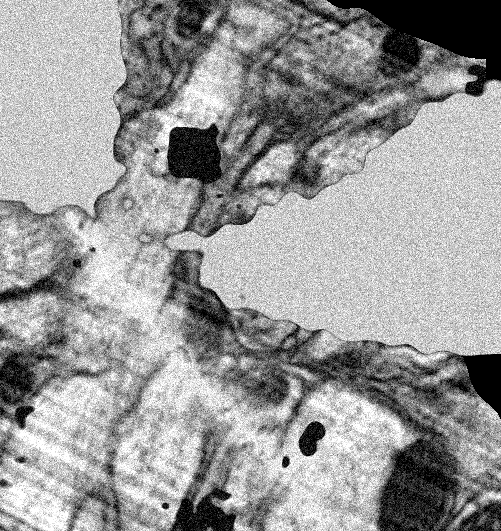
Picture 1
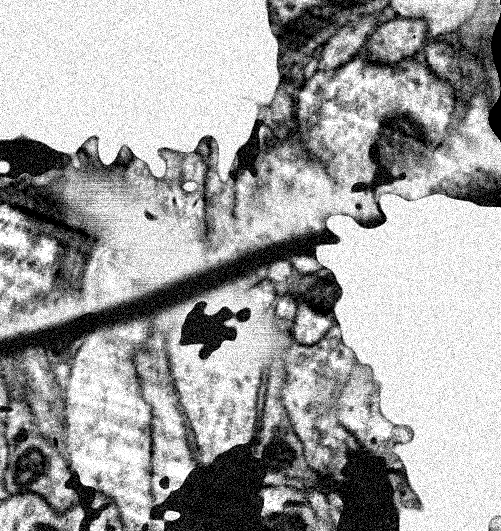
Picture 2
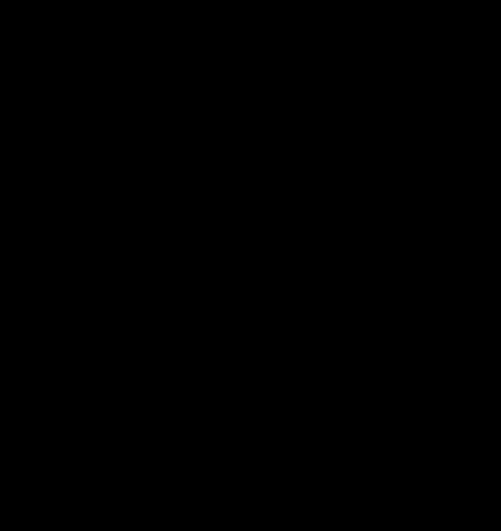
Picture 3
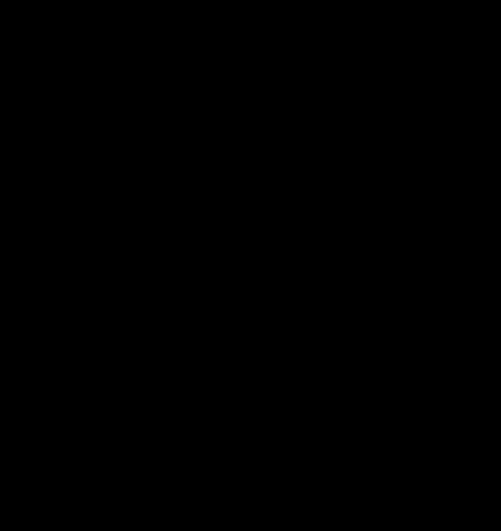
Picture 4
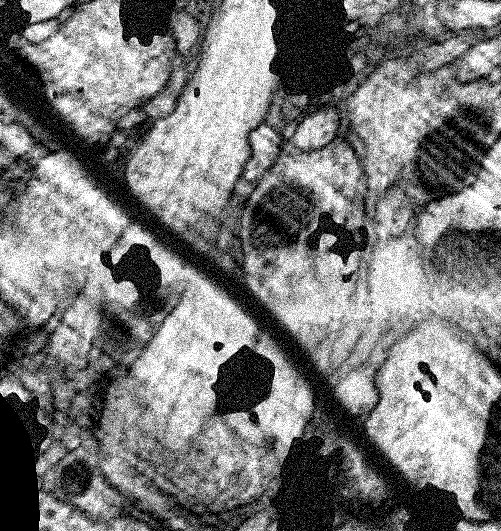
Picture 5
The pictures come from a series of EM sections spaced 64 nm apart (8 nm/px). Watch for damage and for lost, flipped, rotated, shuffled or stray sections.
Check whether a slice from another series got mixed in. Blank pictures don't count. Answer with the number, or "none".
none

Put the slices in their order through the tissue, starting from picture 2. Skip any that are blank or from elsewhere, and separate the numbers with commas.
2, 1, 5

